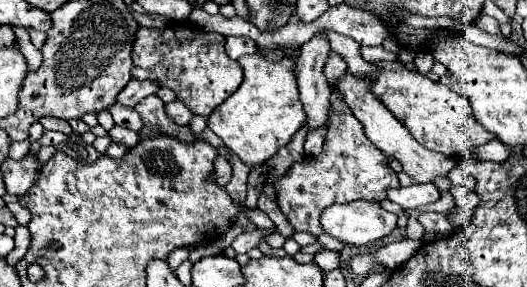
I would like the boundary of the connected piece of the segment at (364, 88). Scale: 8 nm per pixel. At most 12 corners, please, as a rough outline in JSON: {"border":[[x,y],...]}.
{"border":[[345,74],[337,90],[367,138],[401,162],[413,184],[447,176],[455,158],[429,152]]}

